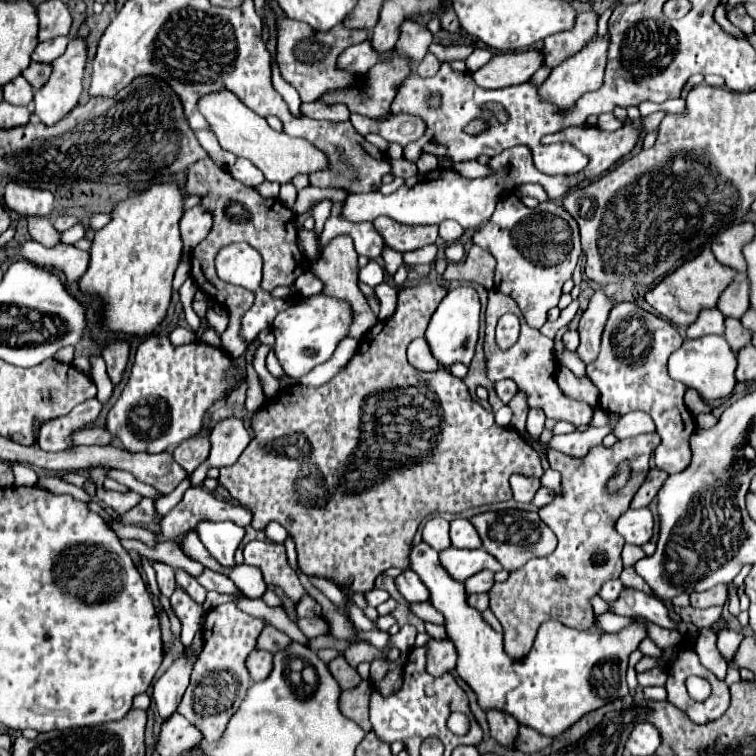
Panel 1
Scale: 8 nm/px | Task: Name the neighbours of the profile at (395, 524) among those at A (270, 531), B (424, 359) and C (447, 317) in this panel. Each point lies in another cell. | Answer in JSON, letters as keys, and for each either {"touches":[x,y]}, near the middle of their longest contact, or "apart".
{"A":{"touches":[275,521]},"B":{"touches":[413,365]},"C":{"touches":[434,311]}}

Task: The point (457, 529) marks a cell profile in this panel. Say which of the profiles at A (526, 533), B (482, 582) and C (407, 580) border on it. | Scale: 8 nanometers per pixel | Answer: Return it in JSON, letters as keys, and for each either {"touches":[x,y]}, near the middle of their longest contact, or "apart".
{"A":{"touches":[477,532]},"B":"apart","C":"apart"}

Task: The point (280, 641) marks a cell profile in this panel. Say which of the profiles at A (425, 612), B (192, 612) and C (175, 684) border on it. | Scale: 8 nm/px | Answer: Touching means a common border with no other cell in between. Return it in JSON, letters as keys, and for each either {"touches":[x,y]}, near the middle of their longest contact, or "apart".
{"A":"apart","B":"apart","C":"apart"}

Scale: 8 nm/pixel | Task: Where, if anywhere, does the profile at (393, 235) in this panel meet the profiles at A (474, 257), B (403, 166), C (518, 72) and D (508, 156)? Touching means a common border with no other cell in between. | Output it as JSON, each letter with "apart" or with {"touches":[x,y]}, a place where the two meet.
{"A":"apart","B":"apart","C":"apart","D":{"touches":[404,223]}}

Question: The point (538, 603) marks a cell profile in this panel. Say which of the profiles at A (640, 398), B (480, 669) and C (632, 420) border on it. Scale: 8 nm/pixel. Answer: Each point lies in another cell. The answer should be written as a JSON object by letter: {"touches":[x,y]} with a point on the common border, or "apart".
{"A":{"touches":[659,442]},"B":{"touches":[535,637]},"C":{"touches":[636,435]}}

